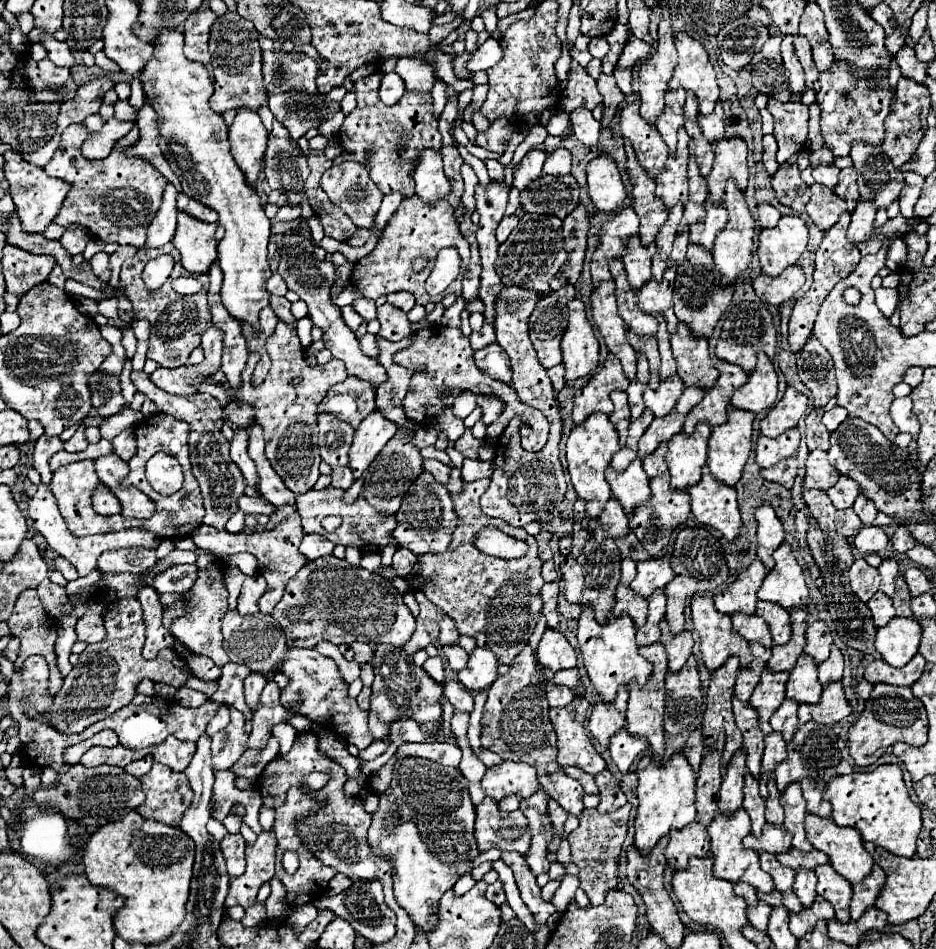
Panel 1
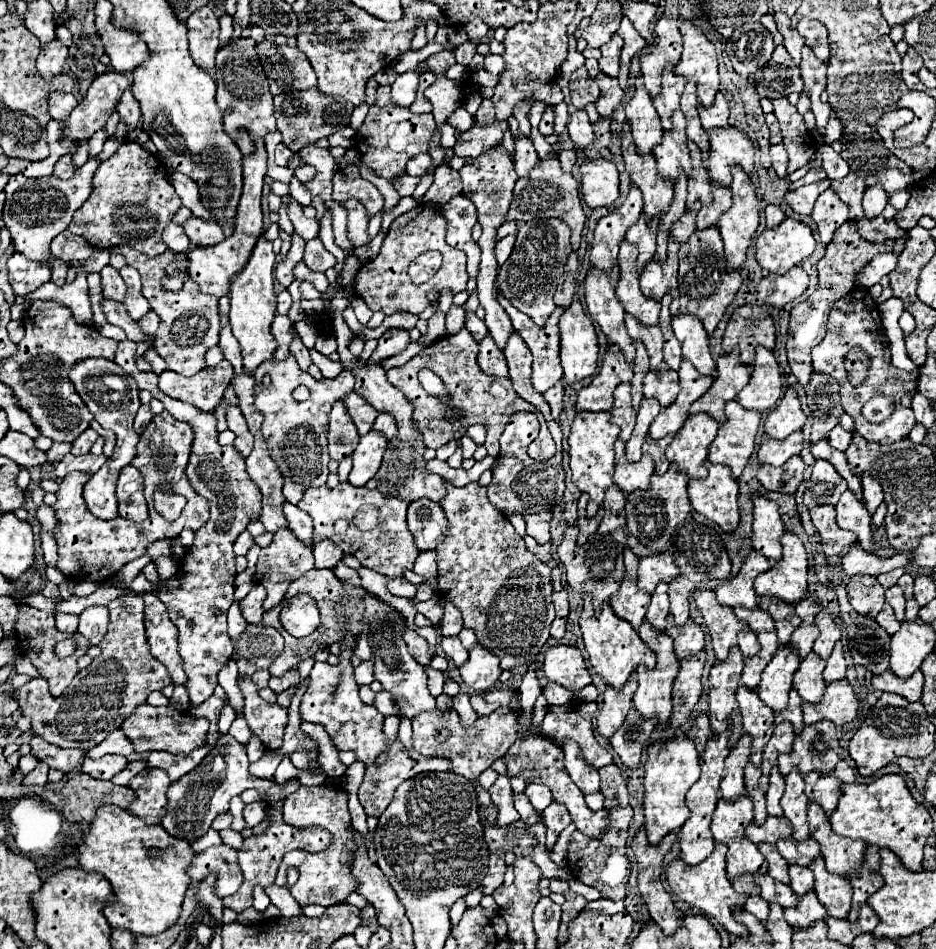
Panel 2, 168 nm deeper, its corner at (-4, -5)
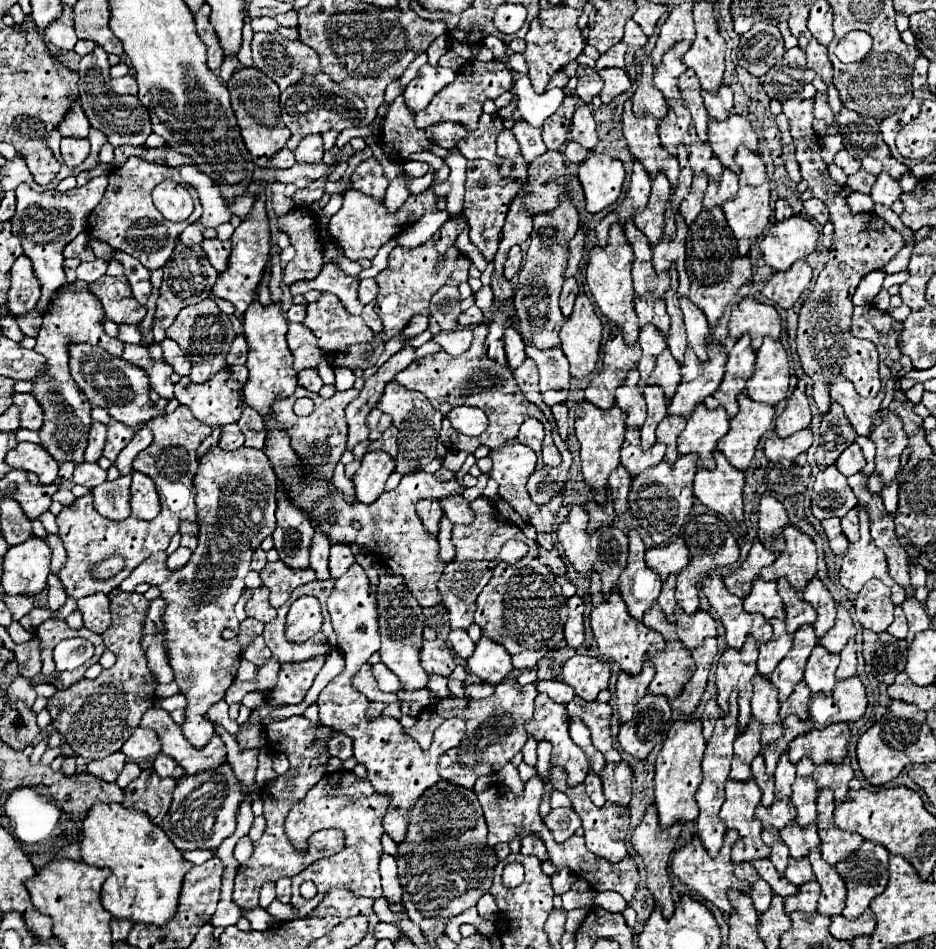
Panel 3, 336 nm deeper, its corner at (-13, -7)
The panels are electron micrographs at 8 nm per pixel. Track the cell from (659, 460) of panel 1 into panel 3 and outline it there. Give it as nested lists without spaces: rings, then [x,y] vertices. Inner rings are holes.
[[[666,416],[666,420],[662,420],[656,428],[656,442],[666,444],[666,462],[676,462],[678,460],[678,452],[676,452],[676,438],[684,432],[686,426],[686,418],[682,416]]]

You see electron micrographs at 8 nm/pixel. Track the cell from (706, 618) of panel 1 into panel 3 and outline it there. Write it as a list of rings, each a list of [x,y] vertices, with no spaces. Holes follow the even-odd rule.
[[[714,574],[704,578],[702,592],[708,598],[712,610],[718,614],[724,630],[726,630],[726,644],[738,650],[746,636],[752,636],[758,644],[764,644],[772,638],[772,626],[762,620],[758,614],[748,614],[742,610],[742,600],[726,592],[722,576]]]

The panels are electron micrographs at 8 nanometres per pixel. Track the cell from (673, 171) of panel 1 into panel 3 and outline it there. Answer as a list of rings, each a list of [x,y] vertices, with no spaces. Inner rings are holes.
[[[682,100],[670,102],[668,104],[668,116],[658,128],[662,146],[668,150],[668,154],[676,156],[680,144],[688,146],[688,142],[690,142],[690,124],[692,124],[692,118],[690,118],[688,108],[682,104]]]

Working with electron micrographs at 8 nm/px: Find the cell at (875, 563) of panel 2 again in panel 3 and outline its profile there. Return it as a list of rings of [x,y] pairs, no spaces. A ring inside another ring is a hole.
[[[860,504],[858,510],[860,510],[860,540],[850,544],[840,568],[842,586],[854,594],[862,588],[862,584],[866,584],[872,578],[880,578],[886,586],[894,584],[892,576],[888,574],[886,556],[878,552],[878,546],[870,536],[868,530],[870,522],[866,520],[866,510]]]

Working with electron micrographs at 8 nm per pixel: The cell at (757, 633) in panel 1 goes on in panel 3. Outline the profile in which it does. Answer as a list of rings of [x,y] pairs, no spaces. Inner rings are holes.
[[[756,580],[750,596],[744,600],[744,610],[746,612],[758,612],[766,620],[778,618],[784,620],[786,612],[782,608],[782,598],[776,592],[776,582],[766,582],[766,580]]]

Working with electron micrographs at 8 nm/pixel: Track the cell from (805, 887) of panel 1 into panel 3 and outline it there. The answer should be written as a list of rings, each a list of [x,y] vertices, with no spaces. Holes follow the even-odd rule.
[[[790,858],[790,864],[788,864],[784,876],[786,876],[786,880],[790,880],[796,886],[802,886],[804,882],[816,878],[808,860],[794,860],[794,858]]]

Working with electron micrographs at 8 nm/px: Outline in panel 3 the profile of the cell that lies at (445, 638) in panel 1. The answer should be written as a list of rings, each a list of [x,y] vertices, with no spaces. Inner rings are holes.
[[[450,562],[442,578],[438,580],[438,590],[442,594],[444,606],[450,612],[450,628],[466,630],[474,622],[476,596],[492,578],[494,562]]]

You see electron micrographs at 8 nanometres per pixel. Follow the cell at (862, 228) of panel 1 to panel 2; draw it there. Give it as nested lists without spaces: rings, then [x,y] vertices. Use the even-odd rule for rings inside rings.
[[[869,186],[863,194],[863,210],[867,218],[875,218],[883,212],[883,208],[887,206],[889,196],[885,194],[885,190],[881,190],[881,186]]]

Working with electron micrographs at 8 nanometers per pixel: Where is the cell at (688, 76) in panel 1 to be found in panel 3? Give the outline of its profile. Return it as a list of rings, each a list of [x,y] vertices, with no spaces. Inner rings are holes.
[[[710,2],[694,4],[694,24],[696,24],[696,40],[684,54],[682,62],[696,72],[706,92],[716,94],[724,74],[726,40],[718,32],[714,8]]]

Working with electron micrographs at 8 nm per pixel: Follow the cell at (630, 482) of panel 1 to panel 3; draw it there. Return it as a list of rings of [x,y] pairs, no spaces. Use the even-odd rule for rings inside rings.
[[[626,430],[626,440],[622,444],[622,466],[630,476],[636,476],[652,466],[658,466],[666,454],[664,444],[654,444],[650,450],[640,450],[640,430]]]

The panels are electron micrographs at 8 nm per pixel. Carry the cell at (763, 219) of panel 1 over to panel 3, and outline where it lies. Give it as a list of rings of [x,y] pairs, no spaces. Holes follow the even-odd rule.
[[[778,200],[776,202],[776,208],[774,208],[774,216],[776,216],[776,220],[778,222],[782,222],[782,220],[786,220],[786,218],[790,218],[794,212],[792,212],[792,208],[790,208],[790,204],[786,202],[786,200]]]

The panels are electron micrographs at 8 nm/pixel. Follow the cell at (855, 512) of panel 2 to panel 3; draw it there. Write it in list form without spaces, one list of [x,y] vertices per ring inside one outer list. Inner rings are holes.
[[[852,508],[844,518],[842,518],[842,530],[850,542],[858,540],[858,510]]]

